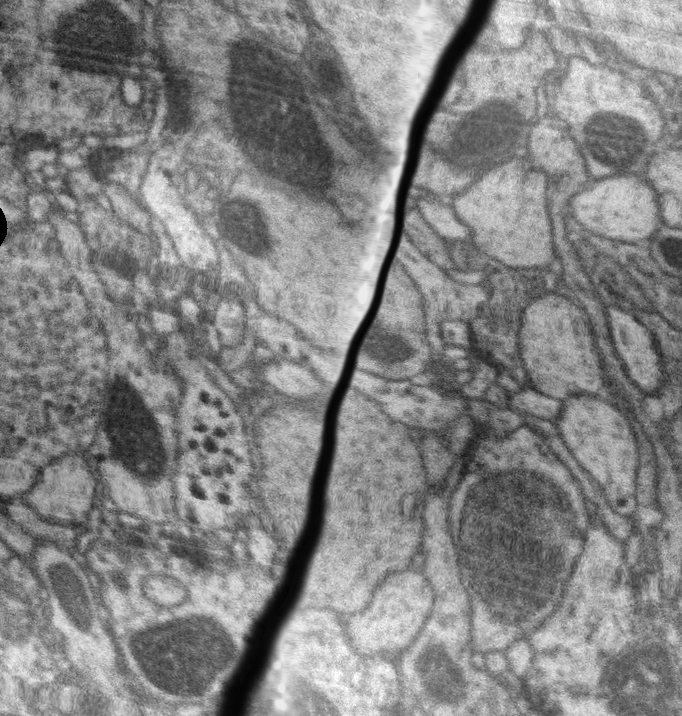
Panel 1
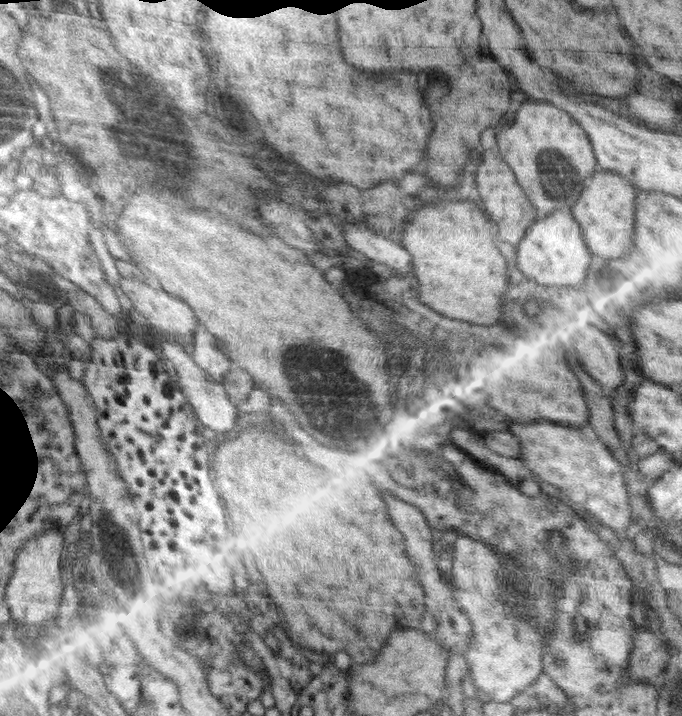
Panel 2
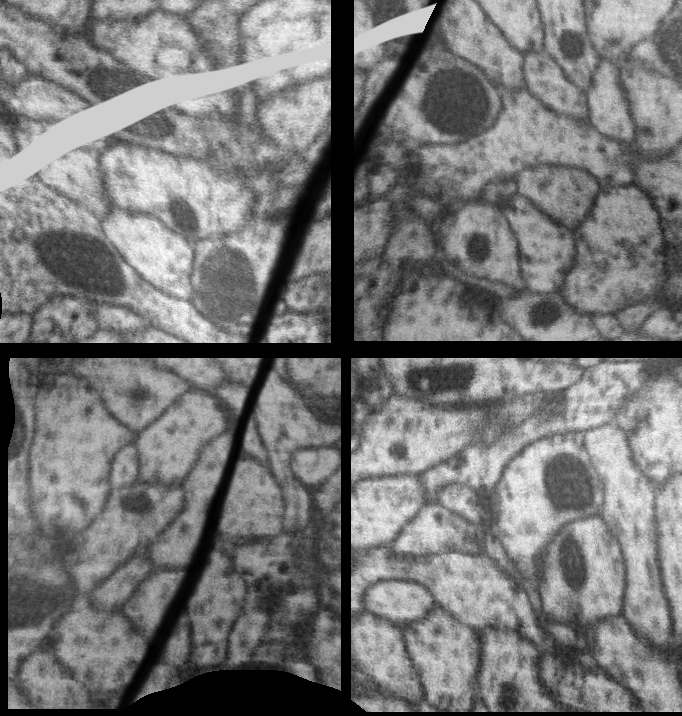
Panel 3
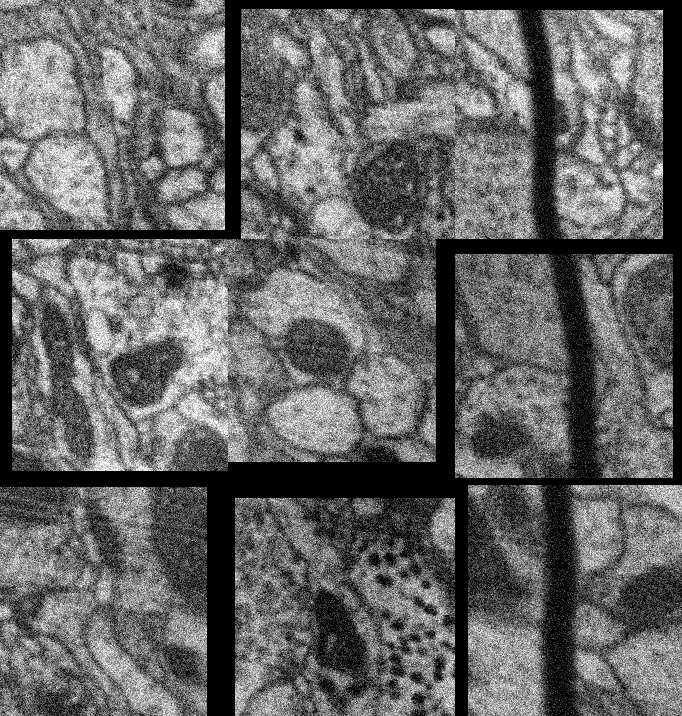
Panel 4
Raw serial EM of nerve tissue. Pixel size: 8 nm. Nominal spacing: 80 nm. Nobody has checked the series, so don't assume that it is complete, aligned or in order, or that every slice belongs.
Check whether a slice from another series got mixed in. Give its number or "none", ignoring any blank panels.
3

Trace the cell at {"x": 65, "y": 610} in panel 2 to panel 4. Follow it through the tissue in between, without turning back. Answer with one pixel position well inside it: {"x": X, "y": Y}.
{"x": 196, "y": 341}

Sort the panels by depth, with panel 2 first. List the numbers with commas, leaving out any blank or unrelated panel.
2, 4, 1

